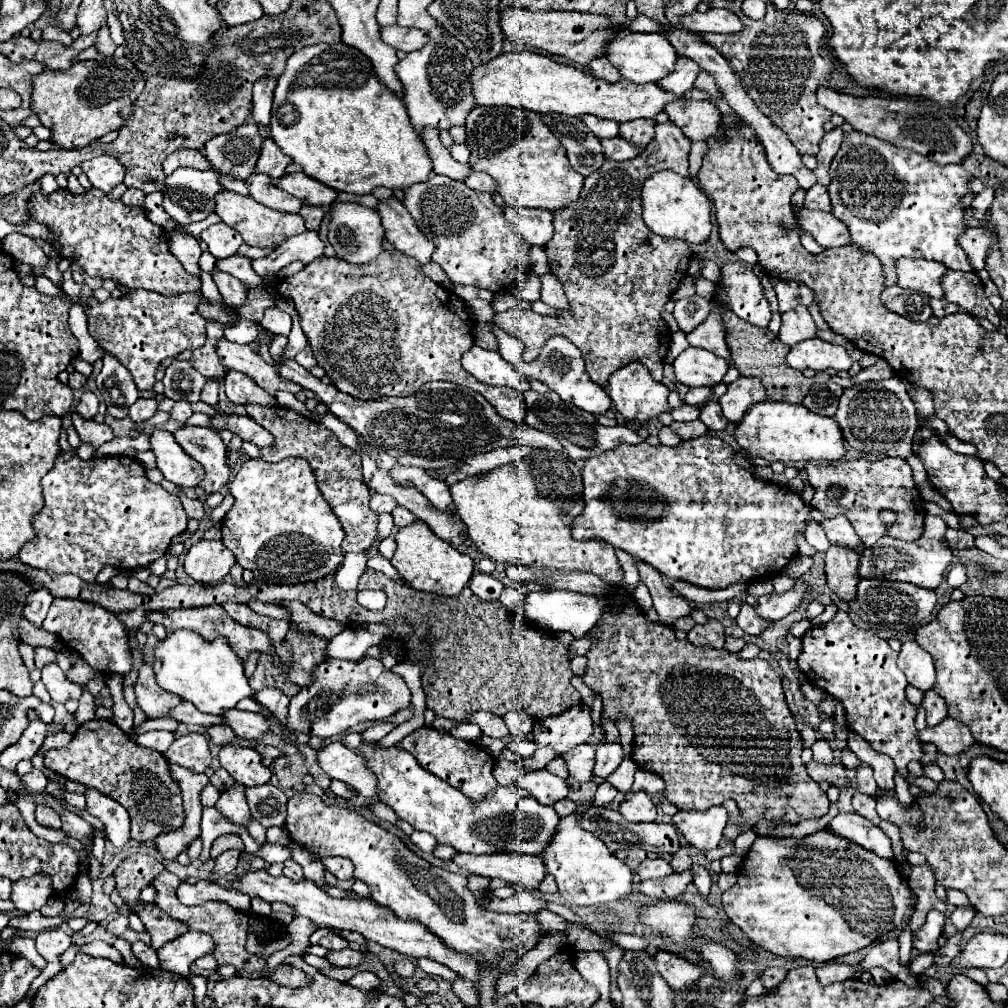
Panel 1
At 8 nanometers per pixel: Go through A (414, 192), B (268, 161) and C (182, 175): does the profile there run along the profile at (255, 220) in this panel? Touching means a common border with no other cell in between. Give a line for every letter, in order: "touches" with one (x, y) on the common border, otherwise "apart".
A: apart
B: apart
C: touches (214, 199)

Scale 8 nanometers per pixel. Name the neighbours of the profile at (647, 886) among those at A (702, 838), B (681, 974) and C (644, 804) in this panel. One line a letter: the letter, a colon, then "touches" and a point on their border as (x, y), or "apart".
A: apart
B: apart
C: apart

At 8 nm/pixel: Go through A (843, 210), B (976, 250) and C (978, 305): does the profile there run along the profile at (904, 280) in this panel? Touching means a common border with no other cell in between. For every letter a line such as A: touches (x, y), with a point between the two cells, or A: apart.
A: touches (916, 258)
B: apart
C: touches (941, 283)

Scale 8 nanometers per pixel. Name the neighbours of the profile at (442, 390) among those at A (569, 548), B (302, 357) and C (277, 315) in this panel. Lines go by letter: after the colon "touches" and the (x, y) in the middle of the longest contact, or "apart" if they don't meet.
A: touches (547, 448)
B: touches (299, 364)
C: touches (271, 332)

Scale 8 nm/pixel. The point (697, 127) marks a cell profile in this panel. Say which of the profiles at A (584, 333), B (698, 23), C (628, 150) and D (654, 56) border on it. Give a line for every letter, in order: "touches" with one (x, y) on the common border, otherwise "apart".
A: touches (681, 130)
B: apart
C: apart
D: apart

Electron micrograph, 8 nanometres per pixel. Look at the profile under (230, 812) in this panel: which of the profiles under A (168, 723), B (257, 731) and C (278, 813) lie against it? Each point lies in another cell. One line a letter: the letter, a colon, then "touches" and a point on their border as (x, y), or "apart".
A: apart
B: apart
C: touches (247, 803)

